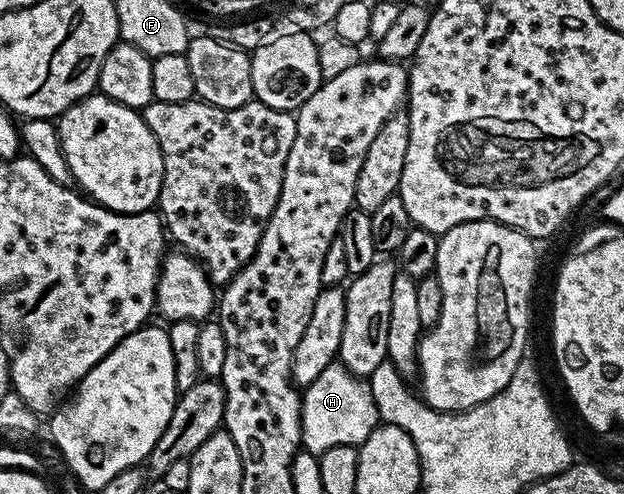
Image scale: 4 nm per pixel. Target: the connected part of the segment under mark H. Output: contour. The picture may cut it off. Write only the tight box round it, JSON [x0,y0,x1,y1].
[301,361,380,457]

